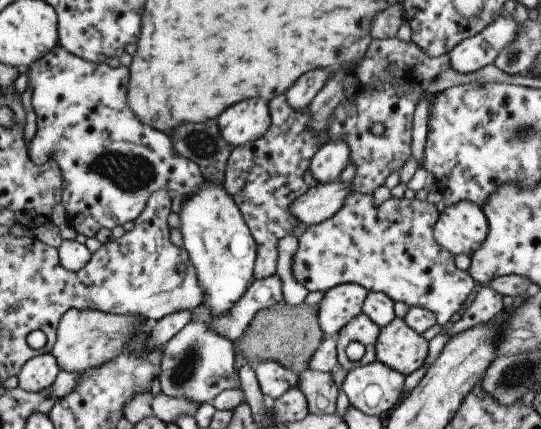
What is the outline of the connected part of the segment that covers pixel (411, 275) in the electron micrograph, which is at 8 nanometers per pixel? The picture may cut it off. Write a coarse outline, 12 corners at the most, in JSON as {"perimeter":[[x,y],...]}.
{"perimeter":[[347,193],[298,236],[293,278],[445,324],[476,283],[427,200]]}

